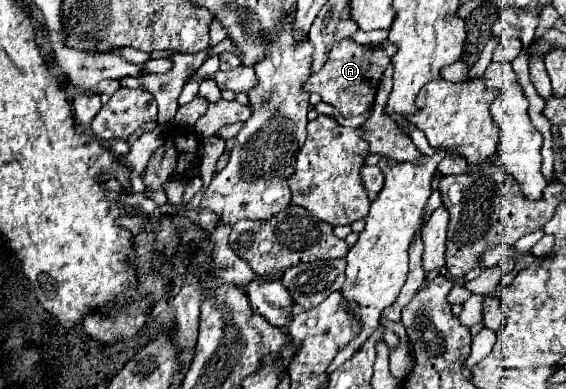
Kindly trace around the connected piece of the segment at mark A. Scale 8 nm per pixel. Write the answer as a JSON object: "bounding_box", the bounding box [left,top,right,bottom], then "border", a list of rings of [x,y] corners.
{"bounding_box":[305,38,389,118],"border":[[[345,38],[333,46],[331,58],[319,70],[319,74],[311,76],[305,90],[319,92],[323,96],[323,102],[335,106],[345,118],[357,116],[373,106],[377,86],[387,64],[389,64],[389,58],[383,54],[383,50],[371,50],[369,46],[361,46],[361,44],[355,44],[351,38]]]}

